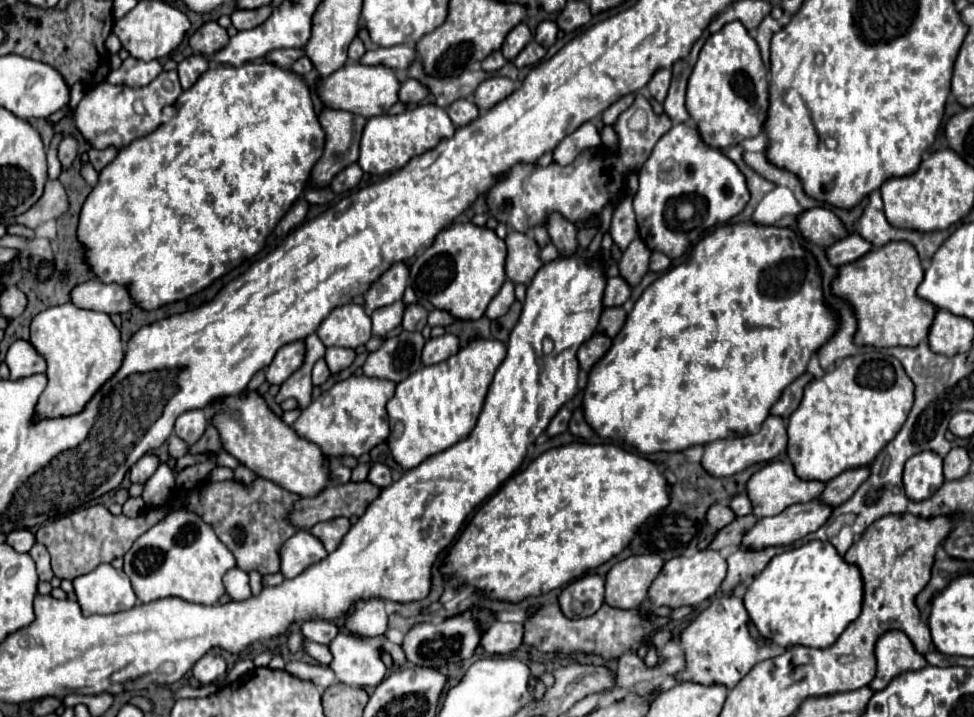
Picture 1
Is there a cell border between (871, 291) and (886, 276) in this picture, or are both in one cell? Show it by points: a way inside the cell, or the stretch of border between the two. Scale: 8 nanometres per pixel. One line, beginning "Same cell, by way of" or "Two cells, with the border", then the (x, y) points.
Same cell, by way of (869, 288), (880, 280)

